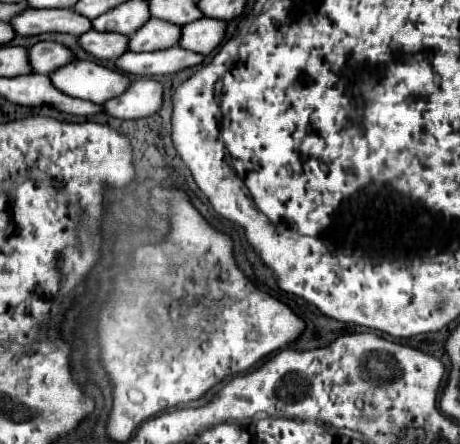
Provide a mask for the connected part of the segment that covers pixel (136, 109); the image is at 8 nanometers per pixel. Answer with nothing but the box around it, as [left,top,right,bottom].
[104,79,164,119]

